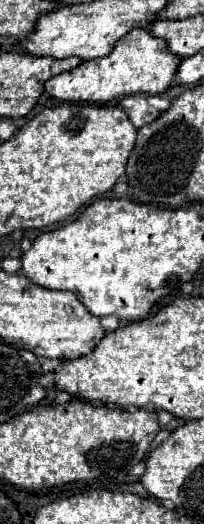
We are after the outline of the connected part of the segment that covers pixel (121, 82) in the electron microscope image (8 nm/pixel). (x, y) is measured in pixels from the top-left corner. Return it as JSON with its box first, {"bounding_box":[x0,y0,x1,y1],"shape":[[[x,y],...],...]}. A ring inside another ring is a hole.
{"bounding_box":[45,30,181,104],"shape":[[[131,30],[121,42],[117,42],[115,50],[109,56],[85,60],[71,72],[63,72],[45,82],[45,92],[61,102],[89,102],[89,104],[105,104],[115,98],[131,96],[131,94],[163,94],[173,82],[175,72],[181,64],[181,56],[169,52],[167,42],[163,38],[153,36],[149,30]]]}

